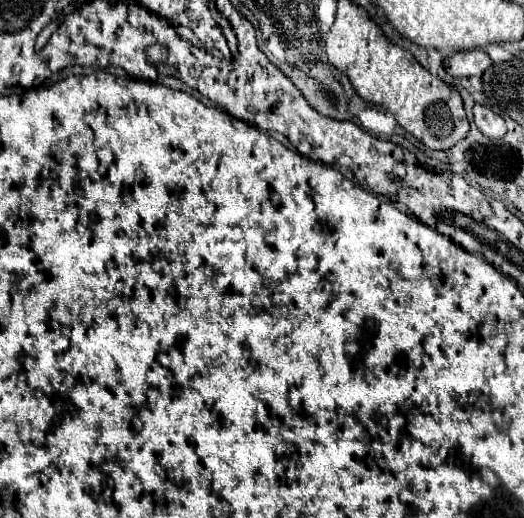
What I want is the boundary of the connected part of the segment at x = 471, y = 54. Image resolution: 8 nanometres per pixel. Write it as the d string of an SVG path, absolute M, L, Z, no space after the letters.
M480 48L472 50L458 50L452 56L444 58L444 70L454 78L470 78L470 76L482 76L486 68L490 68L492 62L488 54Z

